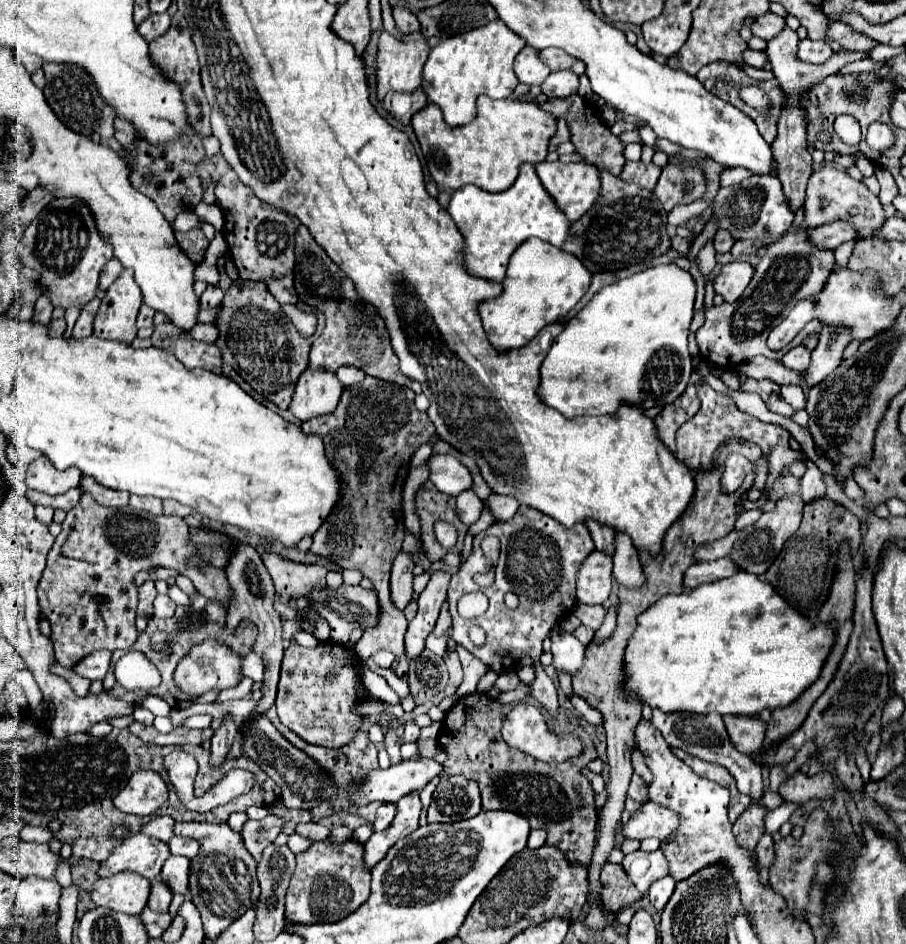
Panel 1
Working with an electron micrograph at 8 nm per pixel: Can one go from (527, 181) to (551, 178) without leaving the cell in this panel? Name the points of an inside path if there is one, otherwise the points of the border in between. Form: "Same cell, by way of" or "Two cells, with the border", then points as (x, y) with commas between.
Two cells, with the border (535, 164), (535, 171), (543, 187), (547, 189), (549, 195), (555, 199), (559, 207), (565, 212), (565, 215), (573, 222)

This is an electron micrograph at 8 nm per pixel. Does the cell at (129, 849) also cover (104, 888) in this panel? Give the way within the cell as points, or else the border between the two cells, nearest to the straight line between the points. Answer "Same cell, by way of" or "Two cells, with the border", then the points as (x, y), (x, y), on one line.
Two cells, with the border (100, 878), (107, 878), (111, 877), (111, 875), (128, 871), (138, 873), (152, 881)

